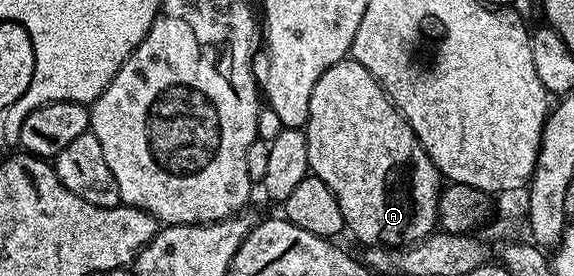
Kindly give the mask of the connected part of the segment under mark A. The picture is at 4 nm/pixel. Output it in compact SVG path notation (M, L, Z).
M344 59L329 67L309 99L309 119L305 126L309 143L310 172L320 177L337 195L346 232L352 233L363 247L406 247L423 241L436 232L439 223L439 194L441 174L429 159L425 147L417 139L413 127L399 113L398 107L387 98L387 93L353 59Z

